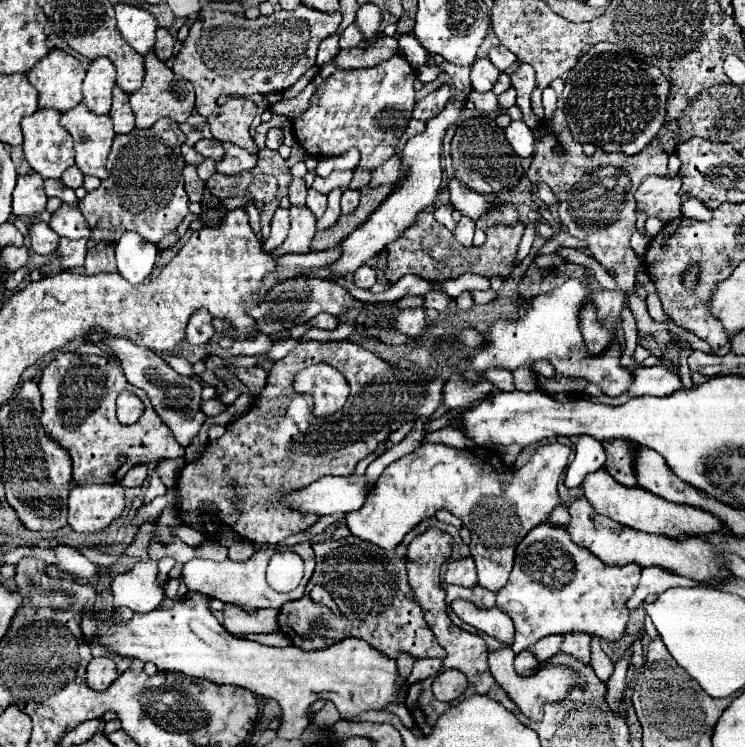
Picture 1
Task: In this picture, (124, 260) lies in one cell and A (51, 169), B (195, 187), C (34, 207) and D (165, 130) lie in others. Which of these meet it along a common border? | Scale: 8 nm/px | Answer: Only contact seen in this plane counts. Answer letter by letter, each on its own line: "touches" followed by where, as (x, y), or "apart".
A: apart
B: apart
C: apart
D: touches (138, 234)

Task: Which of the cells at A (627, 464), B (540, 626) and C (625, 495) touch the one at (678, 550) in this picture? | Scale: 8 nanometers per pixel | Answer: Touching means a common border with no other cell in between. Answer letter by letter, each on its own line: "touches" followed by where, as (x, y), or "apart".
A: apart
B: touches (596, 555)
C: touches (634, 528)

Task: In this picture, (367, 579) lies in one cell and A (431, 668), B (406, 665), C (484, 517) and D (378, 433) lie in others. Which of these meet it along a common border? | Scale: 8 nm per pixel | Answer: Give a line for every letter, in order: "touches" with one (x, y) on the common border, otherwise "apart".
A: touches (429, 657)
B: touches (406, 652)
C: touches (373, 542)
D: apart

